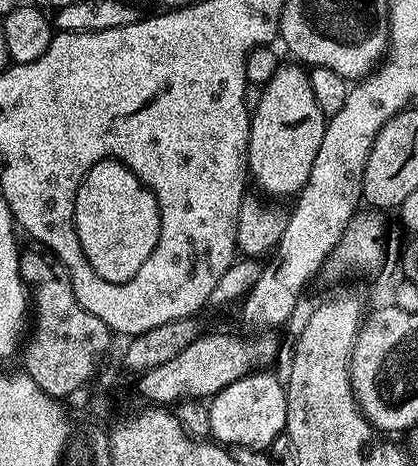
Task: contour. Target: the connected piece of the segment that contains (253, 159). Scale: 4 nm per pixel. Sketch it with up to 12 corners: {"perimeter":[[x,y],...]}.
{"perimeter":[[278,67],[249,122],[269,196],[309,183],[327,118],[308,71]]}

